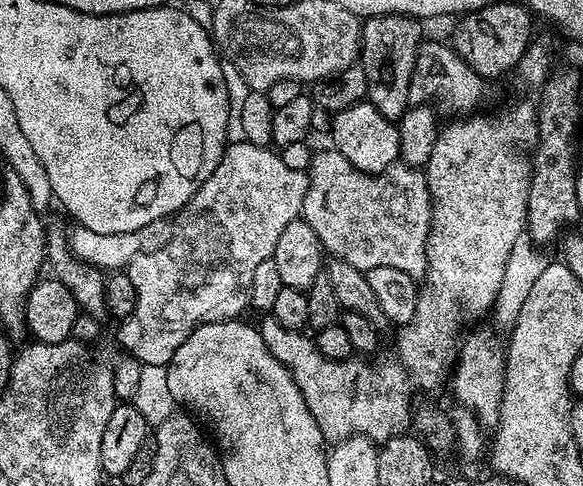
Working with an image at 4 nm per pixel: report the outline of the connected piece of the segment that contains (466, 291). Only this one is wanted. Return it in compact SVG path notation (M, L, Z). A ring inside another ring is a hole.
M514 102L499 114L482 113L474 112L447 121L450 123L439 129L432 156L424 167L432 208L430 235L426 241L424 285L412 320L406 326L397 327L394 358L382 358L374 363L358 356L332 360L318 351L309 333L284 328L273 316L263 317L266 319L257 323L268 352L284 364L296 388L300 388L300 396L304 396L304 404L308 404L308 412L312 412L312 420L316 420L327 443L342 442L354 434L362 434L381 444L398 434L407 433L412 426L410 401L414 393L417 390L434 390L445 378L447 381L451 377L460 348L458 329L462 322L470 322L481 314L489 315L494 309L512 244L523 237L528 226L526 200L532 181L532 158L528 151L538 141L538 106L530 102Z

